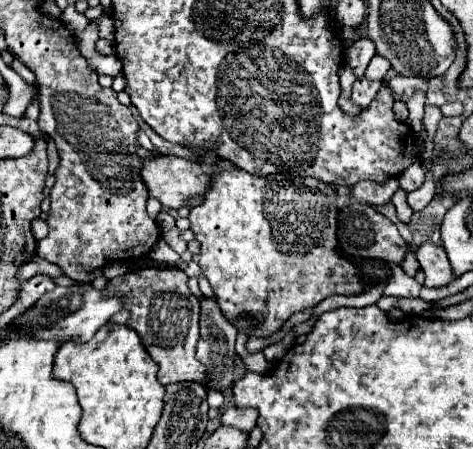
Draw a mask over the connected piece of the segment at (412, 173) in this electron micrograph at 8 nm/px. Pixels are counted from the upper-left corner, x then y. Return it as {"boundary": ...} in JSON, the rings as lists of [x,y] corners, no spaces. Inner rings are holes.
{"boundary":[[[415,162],[407,172],[399,176],[399,188],[405,192],[413,192],[423,184],[423,180],[425,180],[425,168]]]}

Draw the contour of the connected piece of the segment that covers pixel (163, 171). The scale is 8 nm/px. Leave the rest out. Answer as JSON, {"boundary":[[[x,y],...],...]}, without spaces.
{"boundary":[[[157,156],[155,160],[145,160],[141,170],[143,182],[149,188],[149,194],[161,200],[167,208],[181,208],[181,206],[197,206],[205,200],[205,192],[211,188],[211,174],[203,172],[197,162],[177,158],[177,156]]]}

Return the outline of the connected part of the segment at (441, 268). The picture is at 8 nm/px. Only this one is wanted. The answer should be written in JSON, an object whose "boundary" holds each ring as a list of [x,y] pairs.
{"boundary":[[[423,242],[417,248],[417,260],[425,272],[425,286],[447,286],[455,276],[451,274],[449,260],[445,256],[445,250],[433,242]]]}

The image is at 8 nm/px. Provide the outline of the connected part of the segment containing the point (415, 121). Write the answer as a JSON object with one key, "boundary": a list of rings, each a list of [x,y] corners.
{"boundary":[[[415,92],[409,100],[407,100],[407,106],[409,106],[409,124],[415,132],[421,132],[425,126],[423,126],[423,106],[425,106],[425,94],[423,92]]]}

